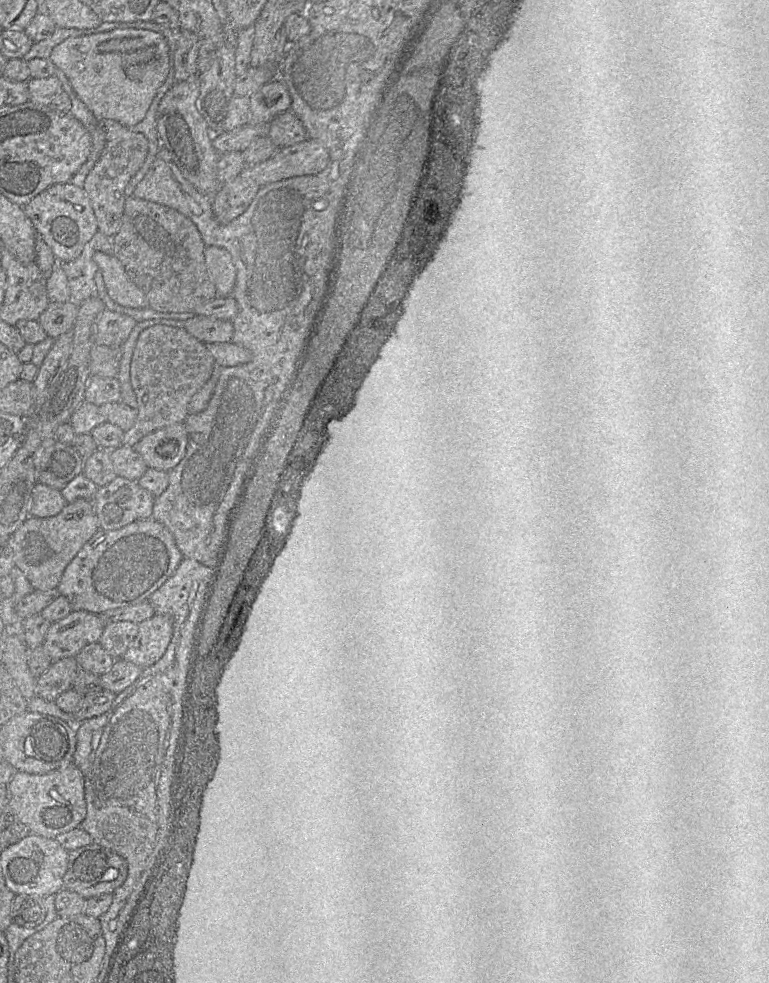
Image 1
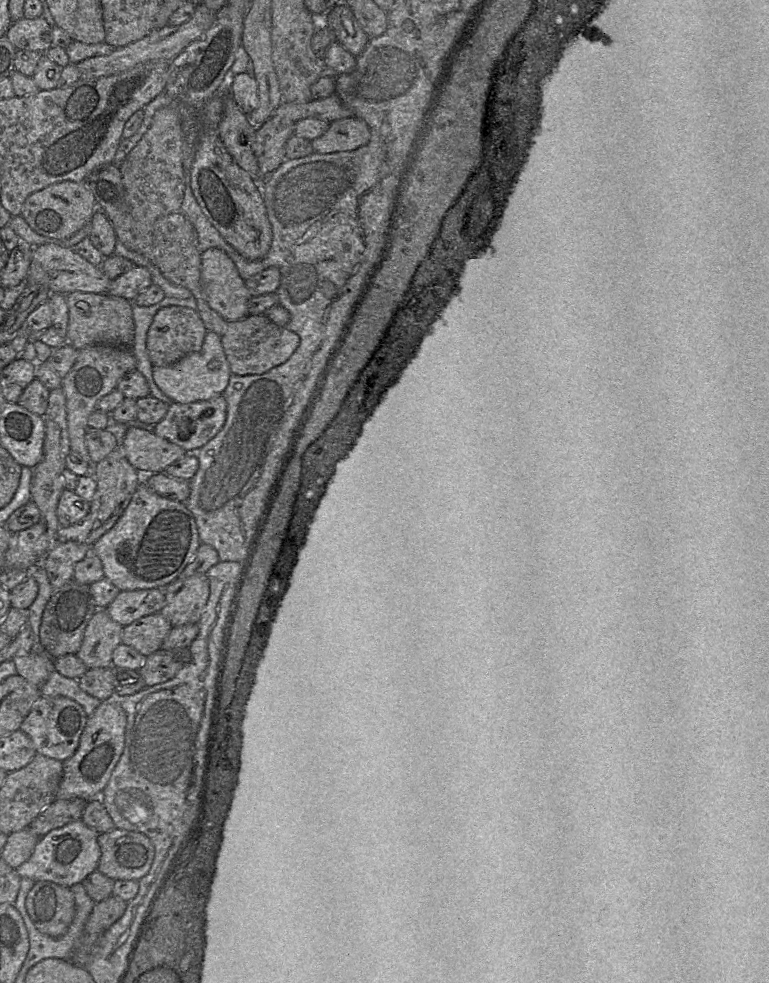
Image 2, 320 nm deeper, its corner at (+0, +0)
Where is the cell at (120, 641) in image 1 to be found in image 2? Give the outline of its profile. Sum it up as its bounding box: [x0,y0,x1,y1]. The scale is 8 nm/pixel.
[121,614,171,657]

